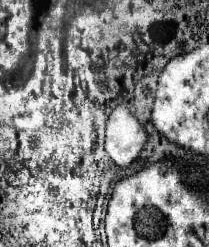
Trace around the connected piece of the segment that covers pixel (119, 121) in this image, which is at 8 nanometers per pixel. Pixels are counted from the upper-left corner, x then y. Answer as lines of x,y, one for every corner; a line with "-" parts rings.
118,105
106,125
106,153
118,167
128,167
146,145
144,125
122,105

